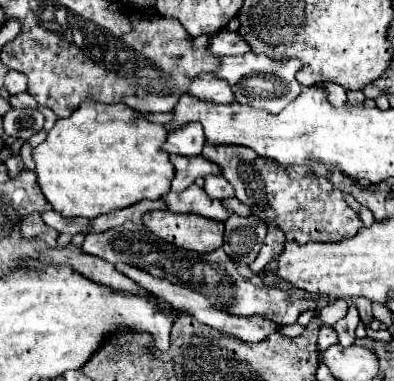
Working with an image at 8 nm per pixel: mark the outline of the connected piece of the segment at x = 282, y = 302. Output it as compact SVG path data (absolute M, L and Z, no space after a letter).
M129 222L123 226L111 228L107 232L101 232L101 234L87 234L81 250L85 254L99 256L111 264L125 262L125 264L137 266L153 276L169 278L169 282L173 282L173 284L181 284L185 288L201 292L213 306L219 306L223 312L235 314L235 316L263 316L263 318L275 320L279 326L285 326L285 324L297 322L297 316L301 312L305 312L309 308L311 310L317 308L315 300L295 298L279 288L265 286L261 276L255 276L249 270L249 266L235 264L225 254L223 248L209 252L209 254L197 254L197 252L189 252L189 250L175 248L169 244L169 250L167 250L167 242L163 242L161 238L151 234L143 224Z

